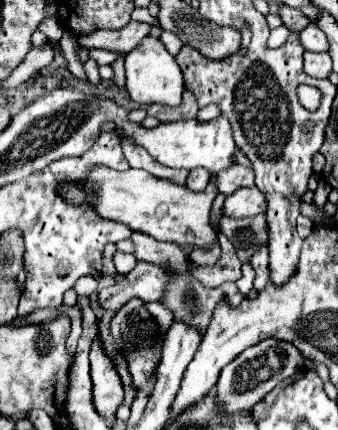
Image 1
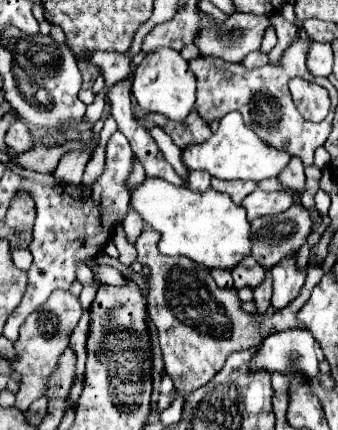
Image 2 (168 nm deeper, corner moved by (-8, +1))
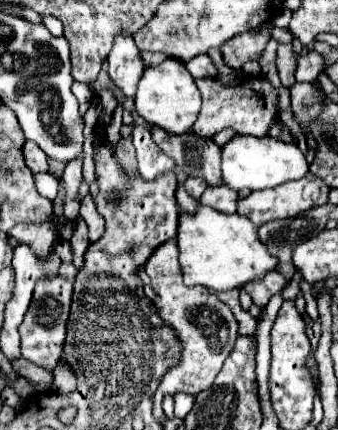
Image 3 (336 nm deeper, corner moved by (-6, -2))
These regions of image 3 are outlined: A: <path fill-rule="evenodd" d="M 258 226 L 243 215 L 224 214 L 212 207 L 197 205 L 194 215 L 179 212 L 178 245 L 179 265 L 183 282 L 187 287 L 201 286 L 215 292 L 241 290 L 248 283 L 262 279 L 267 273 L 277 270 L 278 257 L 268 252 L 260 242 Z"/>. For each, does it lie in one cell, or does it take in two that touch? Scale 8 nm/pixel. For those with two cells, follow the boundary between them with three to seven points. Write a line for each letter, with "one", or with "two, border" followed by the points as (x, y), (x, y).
A: one

